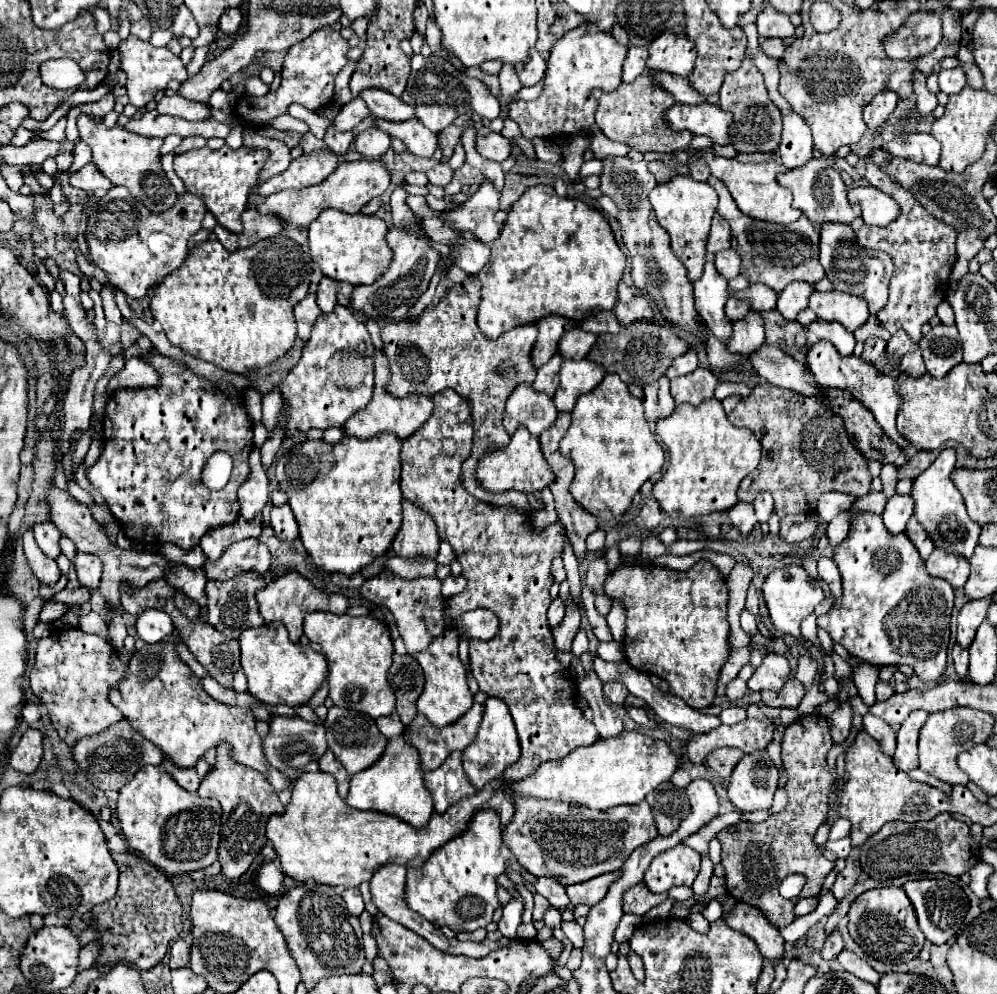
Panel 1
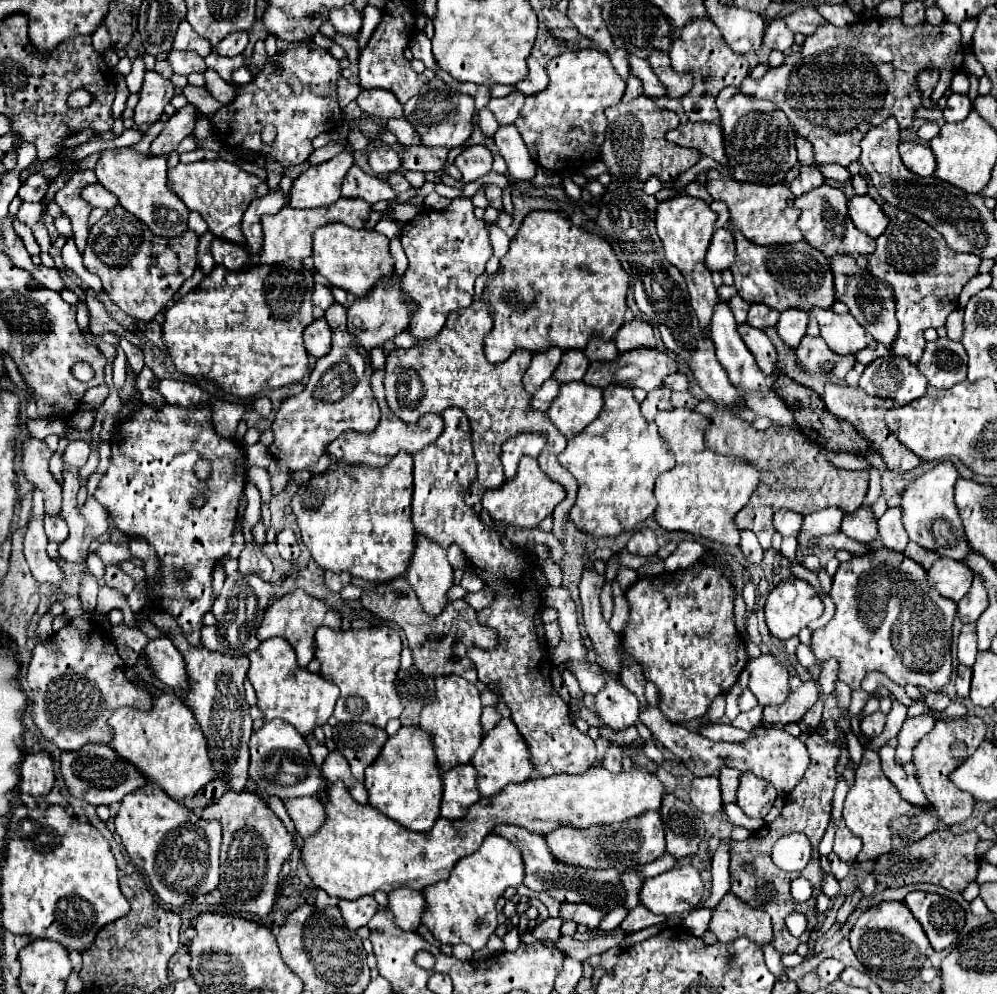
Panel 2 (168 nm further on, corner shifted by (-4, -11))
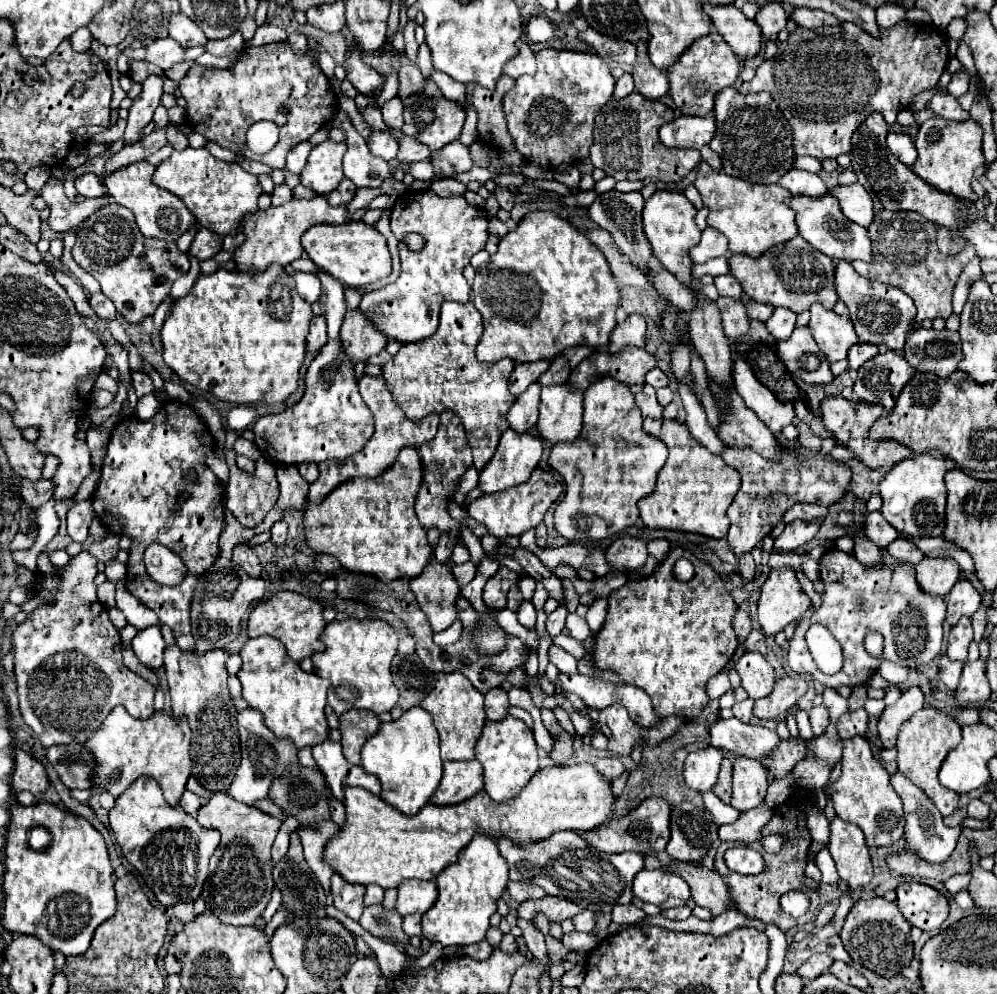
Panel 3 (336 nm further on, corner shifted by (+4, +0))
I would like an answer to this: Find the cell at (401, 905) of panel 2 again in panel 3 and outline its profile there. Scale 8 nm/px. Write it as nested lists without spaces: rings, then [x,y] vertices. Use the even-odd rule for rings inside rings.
[[[404,880],[398,886],[398,902],[396,910],[400,916],[412,914],[412,912],[426,912],[434,906],[438,898],[438,886],[436,882],[424,882],[424,880]]]

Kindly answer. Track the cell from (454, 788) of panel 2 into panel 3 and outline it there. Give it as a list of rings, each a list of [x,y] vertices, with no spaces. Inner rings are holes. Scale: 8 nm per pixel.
[[[478,760],[470,762],[444,762],[444,776],[436,792],[432,794],[430,802],[448,806],[460,804],[474,796],[476,792],[484,790],[484,770],[480,768]]]

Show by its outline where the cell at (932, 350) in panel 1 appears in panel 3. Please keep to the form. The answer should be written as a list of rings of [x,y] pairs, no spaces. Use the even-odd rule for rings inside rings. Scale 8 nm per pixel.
[[[918,328],[908,336],[904,358],[918,372],[932,372],[936,376],[950,376],[962,360],[962,342],[958,332]]]

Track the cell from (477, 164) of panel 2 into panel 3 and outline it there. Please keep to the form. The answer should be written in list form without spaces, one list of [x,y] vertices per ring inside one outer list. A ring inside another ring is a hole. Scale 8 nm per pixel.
[[[458,140],[434,152],[430,164],[434,168],[434,176],[438,178],[454,178],[456,174],[468,172],[472,168],[468,146],[462,146],[462,142]]]

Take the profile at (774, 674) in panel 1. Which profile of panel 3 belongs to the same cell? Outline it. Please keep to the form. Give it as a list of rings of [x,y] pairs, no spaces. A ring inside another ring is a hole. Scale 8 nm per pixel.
[[[746,652],[736,662],[736,672],[742,678],[742,688],[750,698],[764,698],[772,692],[774,686],[774,670],[768,660],[758,652]]]

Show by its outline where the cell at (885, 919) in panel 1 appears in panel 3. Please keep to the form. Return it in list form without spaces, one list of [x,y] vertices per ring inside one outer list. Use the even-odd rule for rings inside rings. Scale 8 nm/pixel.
[[[868,898],[858,900],[842,926],[840,938],[846,948],[846,952],[852,956],[852,960],[884,978],[896,976],[904,966],[908,966],[908,960],[912,956],[912,938],[910,938],[910,924],[900,914],[898,906],[884,900],[884,898]],[[894,956],[898,956],[898,964],[894,962]],[[898,966],[898,968],[896,968]],[[896,970],[896,972],[894,972]]]

